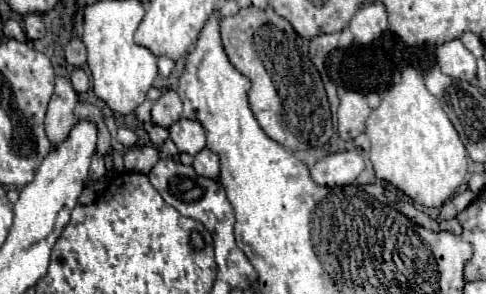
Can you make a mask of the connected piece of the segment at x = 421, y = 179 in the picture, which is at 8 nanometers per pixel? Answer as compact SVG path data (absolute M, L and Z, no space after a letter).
M407 66L401 82L391 85L365 122L371 140L371 162L377 178L403 190L415 204L439 208L451 198L467 176L467 150L447 118L441 102L427 90L423 72Z

